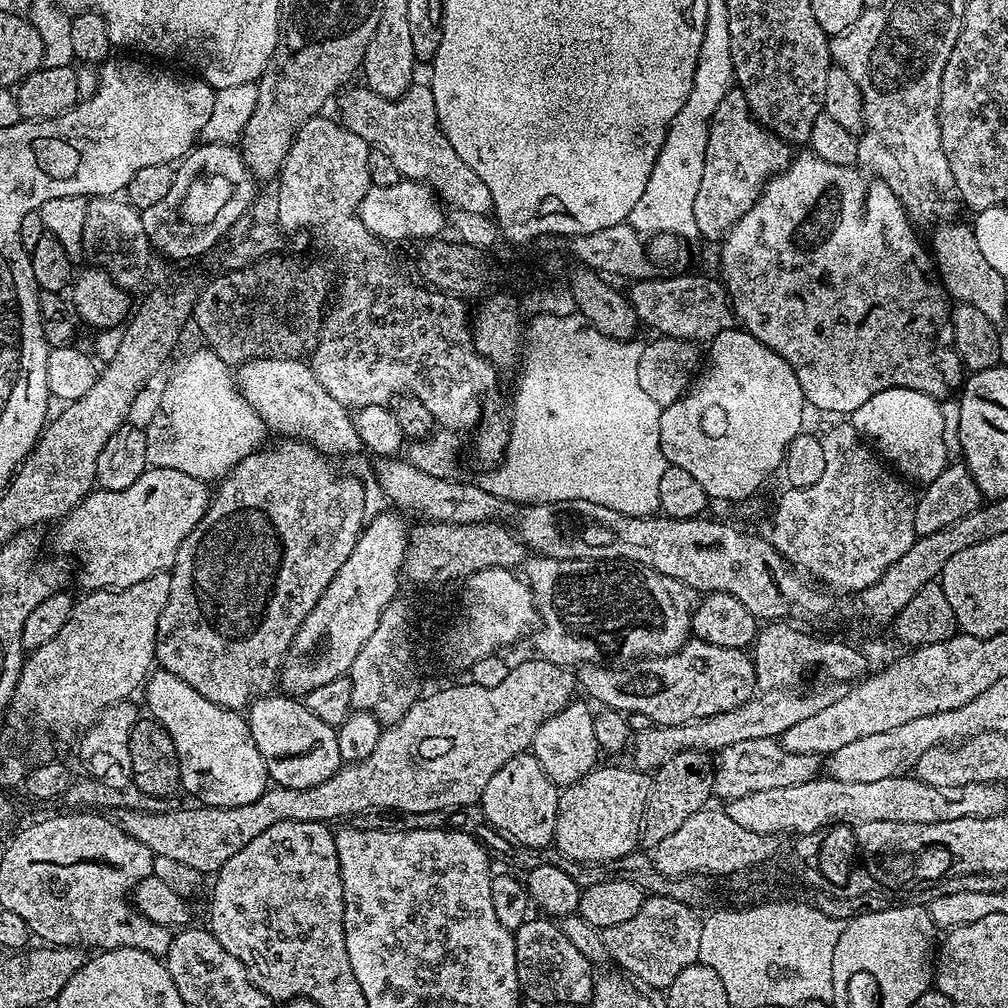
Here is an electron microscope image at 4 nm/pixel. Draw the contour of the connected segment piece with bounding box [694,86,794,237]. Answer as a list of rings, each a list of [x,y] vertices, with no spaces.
[[[734,86],[728,91],[726,98],[718,102],[718,110],[714,110],[708,127],[706,155],[708,172],[702,172],[704,188],[698,188],[700,200],[694,200],[694,222],[698,230],[704,228],[701,237],[705,232],[727,232],[742,214],[746,214],[746,210],[750,210],[750,206],[760,197],[761,190],[773,175],[781,168],[788,167],[794,155],[794,148],[788,141],[778,138],[770,129],[757,122],[756,115],[750,110],[750,102],[746,102],[746,94],[739,86]]]

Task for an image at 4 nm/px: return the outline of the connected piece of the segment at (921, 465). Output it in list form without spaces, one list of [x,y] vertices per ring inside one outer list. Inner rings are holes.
[[[891,388],[874,394],[870,402],[862,402],[858,410],[851,412],[850,422],[901,477],[909,481],[917,480],[917,485],[923,486],[934,482],[934,478],[938,478],[950,462],[946,442],[943,441],[940,406],[941,401],[927,392],[913,388]]]

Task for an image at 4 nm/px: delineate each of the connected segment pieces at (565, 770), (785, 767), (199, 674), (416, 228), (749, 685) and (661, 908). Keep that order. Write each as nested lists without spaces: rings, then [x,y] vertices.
[[[580,698],[573,699],[556,716],[546,718],[542,726],[538,726],[538,734],[532,739],[531,754],[538,758],[538,766],[546,770],[546,778],[550,778],[558,786],[577,784],[586,775],[597,767],[598,758],[602,753],[598,746],[598,738],[594,738],[594,712],[583,704]]]
[[[746,738],[746,742],[734,742],[734,746],[720,749],[714,760],[712,786],[717,797],[727,802],[742,798],[758,790],[770,790],[778,786],[798,786],[817,779],[822,768],[821,757],[810,754],[794,754],[784,748],[779,739]]]
[[[280,438],[276,448],[263,446],[256,452],[242,459],[215,485],[208,501],[206,514],[186,534],[182,546],[178,546],[178,554],[171,566],[170,594],[166,598],[166,610],[162,610],[162,618],[158,618],[158,634],[156,635],[155,663],[163,671],[174,674],[186,682],[186,686],[194,686],[202,698],[210,698],[223,708],[244,710],[252,701],[269,695],[277,687],[280,666],[284,662],[284,655],[288,653],[290,642],[294,642],[294,634],[298,634],[298,626],[314,610],[318,598],[334,582],[338,570],[342,570],[342,562],[350,558],[350,550],[358,542],[360,533],[364,530],[366,515],[364,516],[364,484],[356,476],[347,476],[335,468],[333,461],[325,453],[320,452],[313,444],[301,438]]]
[[[402,178],[394,186],[369,187],[360,203],[358,215],[368,230],[386,242],[408,239],[422,242],[443,233],[444,214],[437,205],[436,195],[428,185]]]
[[[698,639],[665,656],[641,658],[619,666],[579,665],[578,684],[585,692],[583,695],[593,696],[597,705],[613,708],[615,712],[649,716],[656,726],[684,724],[687,720],[720,714],[737,708],[758,692],[752,657],[745,649],[723,648]]]
[[[648,896],[634,918],[603,929],[602,937],[609,957],[617,960],[629,977],[647,987],[666,990],[686,966],[697,963],[703,925],[701,913],[689,904],[665,896]]]

